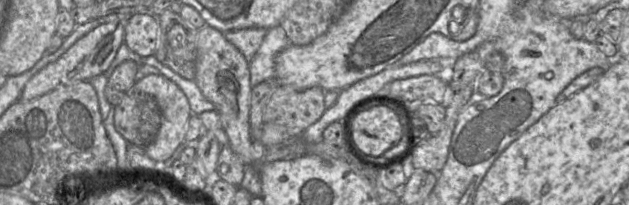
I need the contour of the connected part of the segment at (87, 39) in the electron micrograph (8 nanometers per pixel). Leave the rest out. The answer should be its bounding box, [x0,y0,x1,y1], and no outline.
[21,16,131,101]

